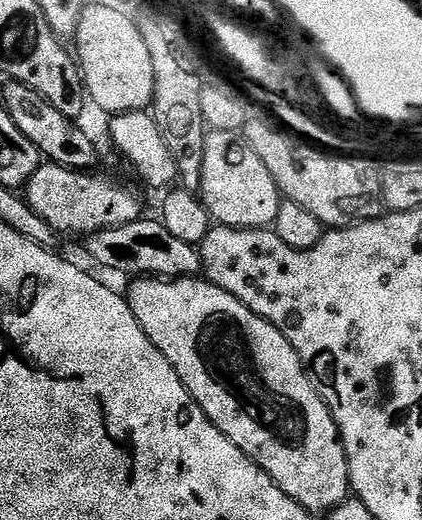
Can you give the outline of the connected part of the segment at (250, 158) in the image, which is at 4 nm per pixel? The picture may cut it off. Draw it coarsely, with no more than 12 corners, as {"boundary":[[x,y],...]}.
{"boundary":[[211,130],[200,198],[215,224],[269,228],[280,192],[235,132]]}

